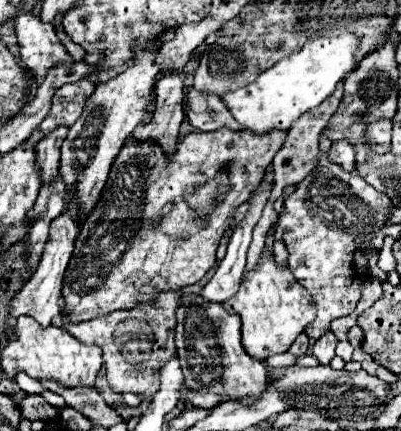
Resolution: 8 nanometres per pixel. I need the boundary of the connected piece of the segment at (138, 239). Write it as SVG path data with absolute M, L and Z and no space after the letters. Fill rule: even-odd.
M220 129L214 133L192 133L178 143L172 161L168 161L166 155L162 155L158 143L154 141L138 143L136 139L130 137L112 165L98 207L94 207L92 215L88 215L88 219L82 223L78 231L76 247L64 273L62 311L68 313L70 321L72 323L92 321L112 311L132 309L138 303L154 303L160 291L180 291L186 285L198 283L206 275L206 271L216 263L218 243L224 231L230 227L234 211L238 209L238 205L248 201L252 191L260 185L268 165L272 163L276 151L282 147L284 139L286 131L284 133L274 131L262 137L252 135L250 131L230 131L230 129ZM230 159L234 159L234 163L228 167L232 189L226 193L224 201L214 209L208 221L196 219L196 215L192 215L192 209L188 209L188 205L184 203L184 193L192 191L192 185L198 187L208 179L212 179ZM166 203L174 203L172 213L164 217L160 223L154 223L154 217L162 211Z

